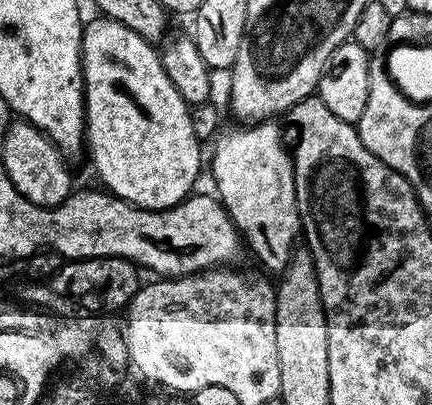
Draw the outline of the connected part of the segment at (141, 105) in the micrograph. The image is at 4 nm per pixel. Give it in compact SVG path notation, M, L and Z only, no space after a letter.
M96 18L84 25L81 33L81 73L85 79L85 143L87 145L87 156L93 159L93 168L97 171L97 176L102 180L104 187L119 200L126 200L128 204L133 204L136 208L152 208L160 210L163 208L174 208L186 199L194 191L193 183L197 180L197 175L201 172L201 148L202 141L195 138L195 130L191 130L191 118L189 117L190 105L185 103L185 99L171 86L171 78L161 65L161 57L158 49L150 41L144 40L135 30L127 30L119 22L108 18Z

